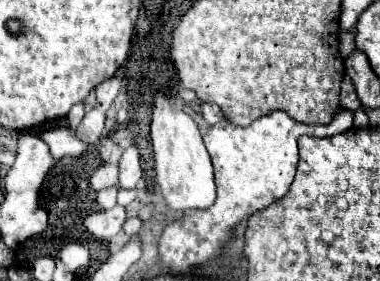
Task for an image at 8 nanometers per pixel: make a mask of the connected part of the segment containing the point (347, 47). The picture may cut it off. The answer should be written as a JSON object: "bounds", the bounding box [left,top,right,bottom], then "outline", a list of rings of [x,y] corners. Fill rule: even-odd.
{"bounds":[339,30,355,58],"outline":[[[341,30],[341,44],[339,44],[339,52],[343,58],[351,56],[351,52],[355,50],[355,36],[351,32],[343,32]]]}

